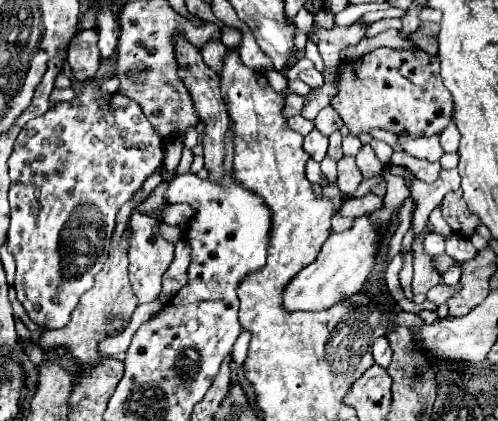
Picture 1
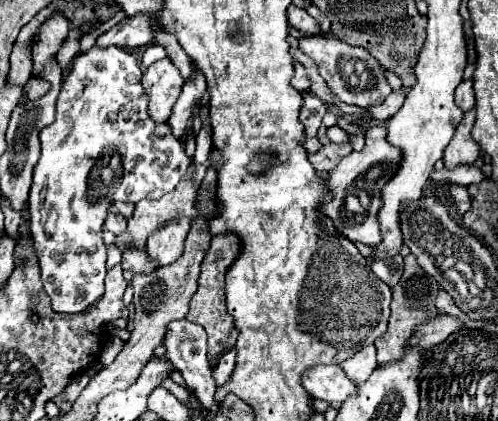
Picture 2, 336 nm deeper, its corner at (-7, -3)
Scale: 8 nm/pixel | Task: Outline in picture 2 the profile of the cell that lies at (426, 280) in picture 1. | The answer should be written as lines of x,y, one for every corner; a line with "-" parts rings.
475,109
467,111
463,121
459,123
451,143
445,149
445,167
453,169
459,163
473,163
477,161
477,157
481,155
481,147
479,143
475,143
475,139
471,139
471,129
475,125

